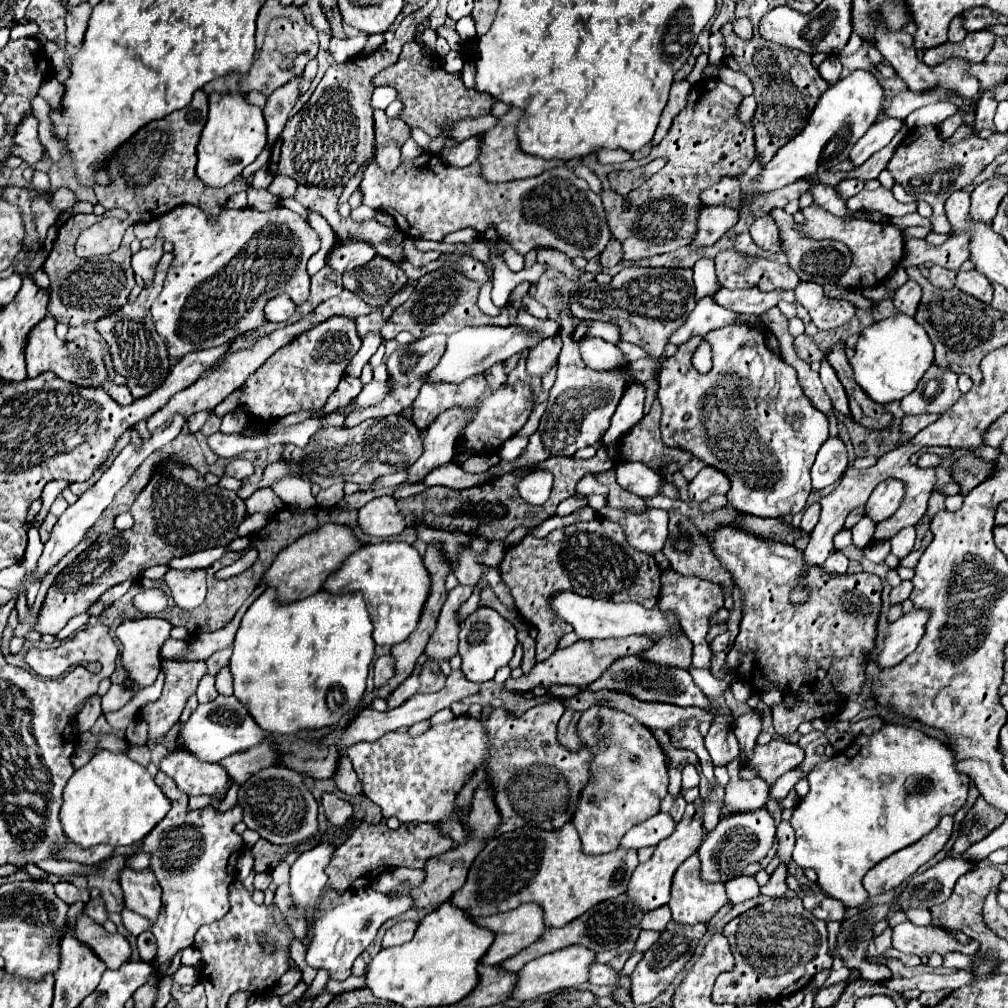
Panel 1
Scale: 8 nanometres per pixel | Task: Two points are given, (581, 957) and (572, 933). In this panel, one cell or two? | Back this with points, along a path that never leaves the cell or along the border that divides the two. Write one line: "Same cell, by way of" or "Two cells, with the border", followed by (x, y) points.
Two cells, with the border (517, 973), (531, 960), (559, 951), (561, 948), (566, 948), (573, 944), (590, 948), (596, 953)

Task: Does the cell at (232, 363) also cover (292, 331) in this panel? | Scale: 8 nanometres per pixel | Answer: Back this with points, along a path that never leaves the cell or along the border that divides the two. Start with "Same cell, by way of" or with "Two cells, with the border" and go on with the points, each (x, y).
Same cell, by way of (262, 351)

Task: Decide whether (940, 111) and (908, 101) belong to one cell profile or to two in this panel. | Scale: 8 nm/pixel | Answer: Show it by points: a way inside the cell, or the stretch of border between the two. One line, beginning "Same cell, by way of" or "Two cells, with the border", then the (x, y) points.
Two cells, with the border (904, 121), (907, 119), (907, 116), (911, 115), (911, 112), (914, 112), (915, 110), (922, 108), (923, 106), (928, 106), (940, 101), (949, 102)

